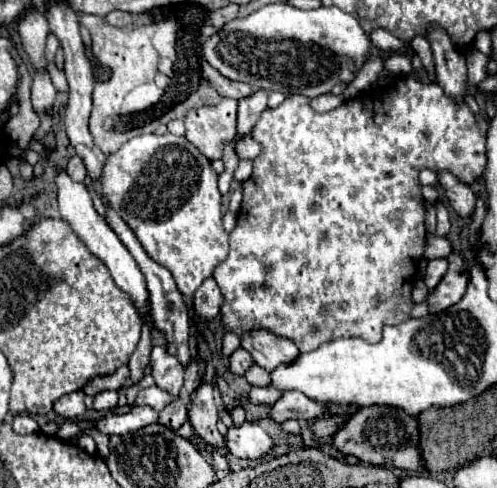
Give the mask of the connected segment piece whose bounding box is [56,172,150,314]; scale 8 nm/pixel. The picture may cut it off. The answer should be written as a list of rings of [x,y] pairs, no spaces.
[[[66,172],[56,176],[56,184],[58,184],[58,204],[60,204],[60,214],[64,220],[68,220],[74,228],[74,232],[84,240],[84,244],[90,248],[90,252],[94,256],[98,256],[110,270],[114,282],[132,296],[136,308],[140,314],[150,312],[150,304],[148,304],[148,288],[146,288],[146,280],[144,274],[140,272],[136,260],[132,258],[132,254],[128,252],[128,248],[124,248],[124,244],[120,242],[120,238],[116,236],[116,232],[106,224],[106,220],[100,220],[98,212],[92,206],[92,198],[90,192],[84,184],[74,182]]]

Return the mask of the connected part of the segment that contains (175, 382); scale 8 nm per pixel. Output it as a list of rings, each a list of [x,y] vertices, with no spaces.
[[[152,328],[152,376],[156,380],[156,386],[166,390],[168,394],[176,396],[184,384],[184,368],[182,364],[174,358],[168,356],[166,352],[166,340],[164,336]]]

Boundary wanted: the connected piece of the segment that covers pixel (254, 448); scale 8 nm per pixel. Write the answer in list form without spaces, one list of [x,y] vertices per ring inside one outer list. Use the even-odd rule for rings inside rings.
[[[244,422],[242,426],[230,426],[228,436],[226,436],[226,446],[230,454],[236,458],[246,458],[246,460],[258,460],[264,458],[266,454],[274,452],[276,442],[274,438],[256,422],[248,424]]]

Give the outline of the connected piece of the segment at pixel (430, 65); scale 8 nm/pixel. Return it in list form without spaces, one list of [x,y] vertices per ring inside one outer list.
[[[416,36],[416,38],[412,40],[412,48],[414,48],[414,52],[420,56],[420,60],[422,60],[422,64],[424,64],[424,68],[426,68],[426,72],[428,72],[430,82],[436,82],[436,80],[434,80],[436,74],[434,74],[434,58],[432,58],[430,42],[428,42],[424,36]]]

